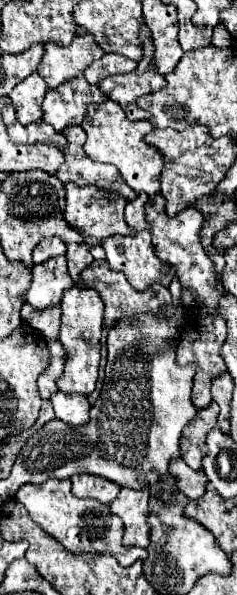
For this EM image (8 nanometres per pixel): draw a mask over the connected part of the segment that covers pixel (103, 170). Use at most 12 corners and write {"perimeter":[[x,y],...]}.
{"perimeter":[[79,125],[63,131],[69,145],[57,169],[63,183],[101,185],[135,199],[113,165],[87,157],[85,131]]}

